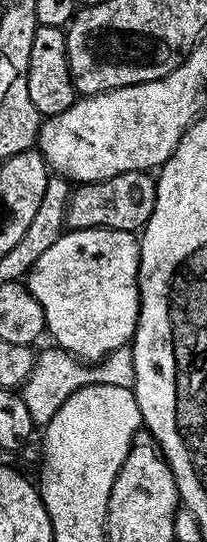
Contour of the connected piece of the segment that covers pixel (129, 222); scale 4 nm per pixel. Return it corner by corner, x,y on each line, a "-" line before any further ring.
128,171
103,181
79,184
66,208
66,227
71,229
119,229
134,233
148,223
156,203
156,181
149,172

